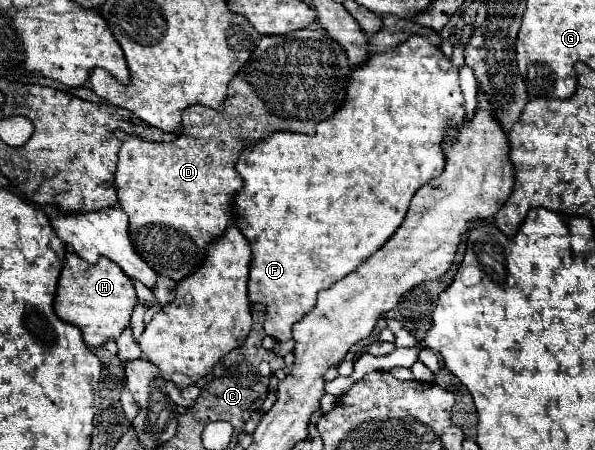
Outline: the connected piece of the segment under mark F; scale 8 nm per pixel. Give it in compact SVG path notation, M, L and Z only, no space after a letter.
M414 35L388 53L372 55L366 61L366 65L356 67L352 71L350 85L348 85L348 101L344 101L344 109L340 109L340 113L336 113L336 117L332 117L332 121L324 121L324 123L316 125L316 135L308 137L308 135L300 135L300 133L298 135L296 133L274 133L268 139L256 141L248 149L242 151L240 159L236 161L236 171L244 179L244 187L234 195L232 211L240 225L242 235L248 239L250 249L252 249L248 297L252 303L266 305L266 321L264 321L266 335L274 337L276 341L288 341L292 337L292 325L304 315L304 311L312 309L312 305L316 303L318 291L334 285L344 275L352 273L368 255L378 251L394 235L394 231L404 221L404 215L408 211L410 199L416 193L416 189L442 173L444 163L446 163L444 153L442 153L442 143L462 127L462 121L464 121L464 97L462 97L462 91L458 85L458 69L428 39Z

